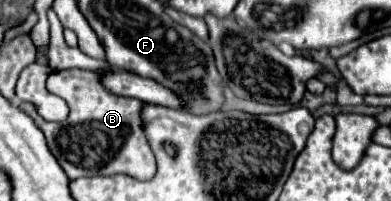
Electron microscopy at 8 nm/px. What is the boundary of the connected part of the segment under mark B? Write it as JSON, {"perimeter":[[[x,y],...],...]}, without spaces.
{"perimeter":[[[76,68],[52,72],[48,77],[48,90],[66,100],[70,108],[66,122],[46,122],[36,114],[30,102],[22,102],[18,108],[26,112],[44,132],[50,152],[70,180],[80,176],[108,176],[120,172],[138,180],[150,180],[156,174],[156,160],[142,132],[140,100],[116,96],[98,82],[96,72]]]}

